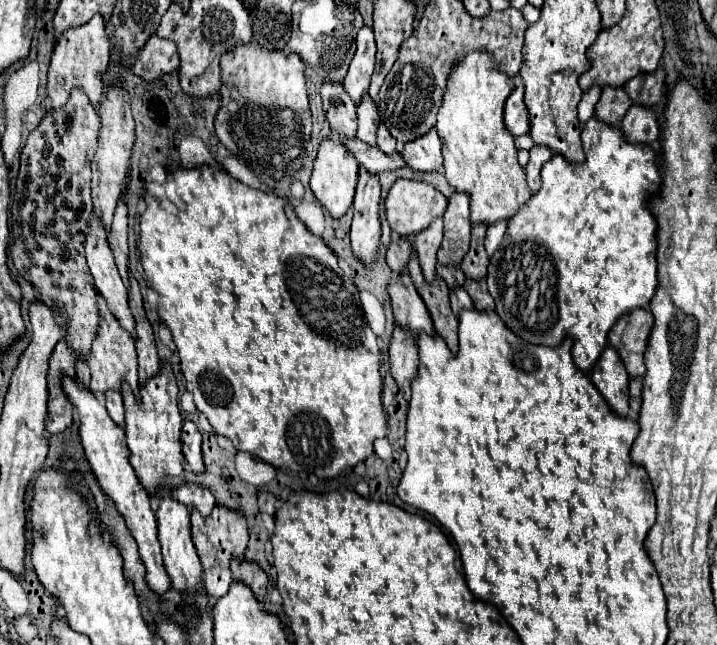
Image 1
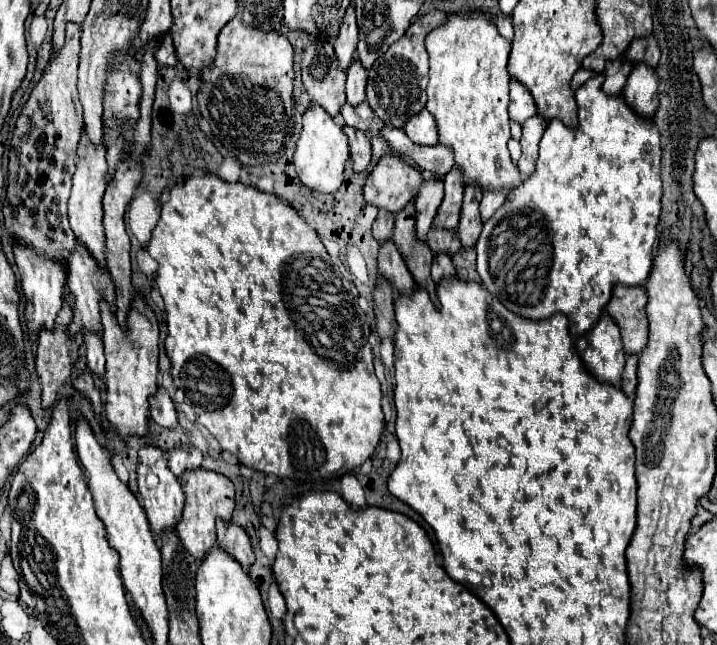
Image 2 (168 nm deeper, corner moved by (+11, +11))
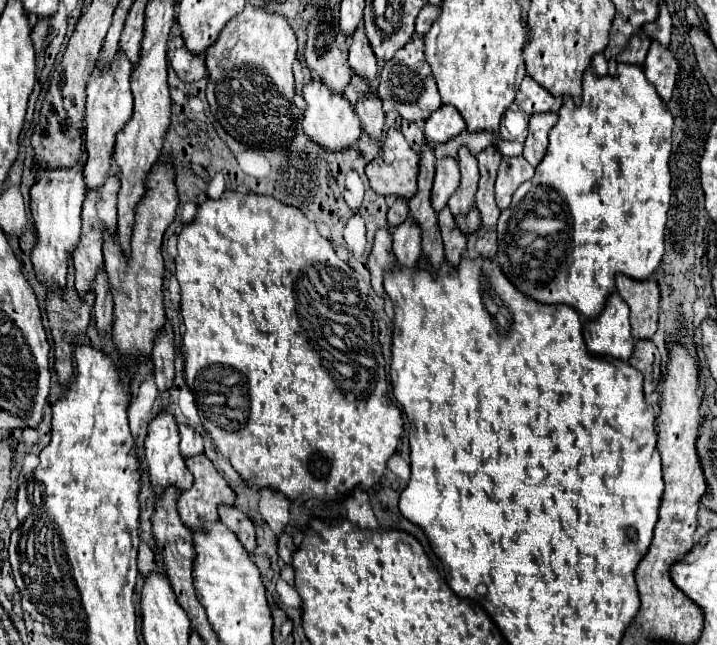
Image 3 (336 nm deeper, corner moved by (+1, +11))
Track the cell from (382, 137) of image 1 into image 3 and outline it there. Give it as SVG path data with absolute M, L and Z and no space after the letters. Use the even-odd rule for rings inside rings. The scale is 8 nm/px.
M352 75L352 81L350 81L350 85L346 87L346 91L344 91L344 97L350 101L350 105L356 105L356 101L358 99L362 99L362 97L366 97L366 95L370 95L370 85L366 83L366 81L362 81L360 77L354 77Z

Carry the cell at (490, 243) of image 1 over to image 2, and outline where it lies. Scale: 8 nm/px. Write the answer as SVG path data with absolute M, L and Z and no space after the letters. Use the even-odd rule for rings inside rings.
M498 189L498 191L484 191L484 197L482 197L482 203L480 203L480 215L482 215L482 221L490 219L494 215L494 211L506 201L508 197L508 191L510 189Z

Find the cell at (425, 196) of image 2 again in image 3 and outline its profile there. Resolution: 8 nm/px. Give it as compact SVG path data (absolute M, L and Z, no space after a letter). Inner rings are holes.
M452 157L436 161L436 177L432 187L432 207L436 213L440 213L446 207L450 195L458 189L458 183L460 183L458 163Z

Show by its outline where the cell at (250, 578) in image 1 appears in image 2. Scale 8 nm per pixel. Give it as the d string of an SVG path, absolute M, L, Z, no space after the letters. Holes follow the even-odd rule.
M216 519L216 533L218 533L218 545L224 551L228 551L244 569L250 569L250 565L254 563L254 553L246 531L232 521L226 523L222 519Z

